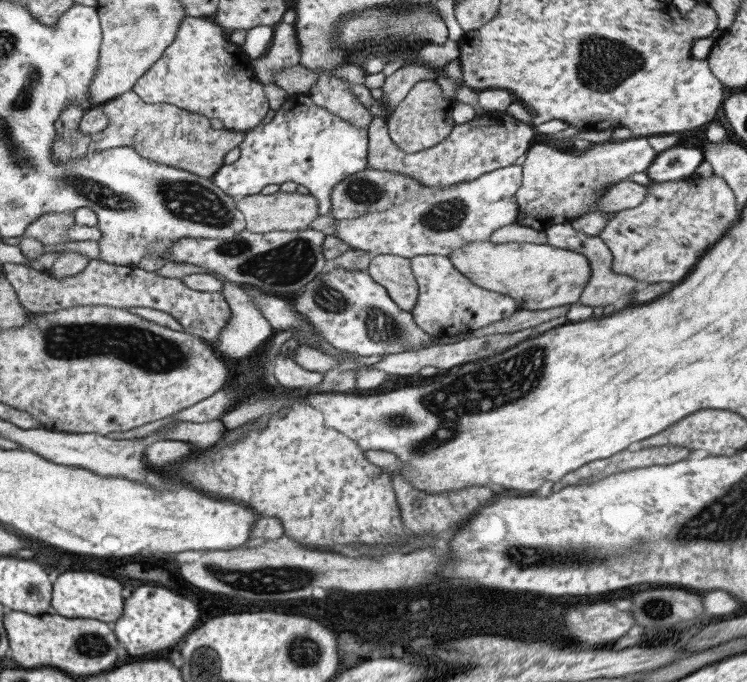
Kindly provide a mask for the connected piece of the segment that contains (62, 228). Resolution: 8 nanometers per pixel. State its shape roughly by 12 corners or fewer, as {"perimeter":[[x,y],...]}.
{"perimeter":[[71,211],[43,214],[22,232],[45,246],[68,242]]}

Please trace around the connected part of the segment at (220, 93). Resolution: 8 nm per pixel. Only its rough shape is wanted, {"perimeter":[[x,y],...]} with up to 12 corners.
{"perimeter":[[186,16],[136,80],[143,102],[247,132],[269,112],[251,59]]}

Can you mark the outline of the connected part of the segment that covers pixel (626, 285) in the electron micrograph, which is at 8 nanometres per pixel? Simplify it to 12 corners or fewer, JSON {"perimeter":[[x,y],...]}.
{"perimeter":[[571,223],[547,244],[582,254],[590,268],[578,303],[633,306],[635,279],[610,269],[610,250]]}

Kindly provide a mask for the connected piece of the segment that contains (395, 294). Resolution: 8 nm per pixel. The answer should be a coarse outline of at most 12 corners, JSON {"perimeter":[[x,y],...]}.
{"perimeter":[[378,254],[366,273],[410,313],[418,284],[410,259]]}

